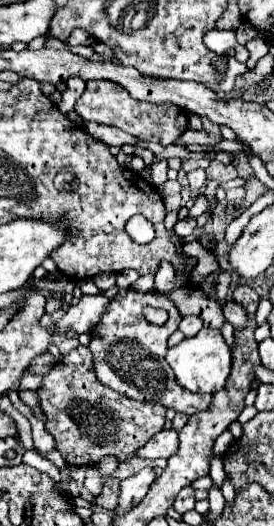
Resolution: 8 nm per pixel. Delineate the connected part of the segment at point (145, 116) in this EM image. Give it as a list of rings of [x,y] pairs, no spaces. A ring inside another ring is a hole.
[[[88,81],[84,95],[76,101],[74,111],[82,117],[82,121],[96,121],[102,125],[118,127],[130,135],[136,135],[142,141],[152,141],[160,145],[172,145],[178,137],[188,129],[188,113],[180,109],[176,103],[148,103],[136,101],[130,93],[112,81]],[[180,115],[182,115],[182,131],[180,131]]]

